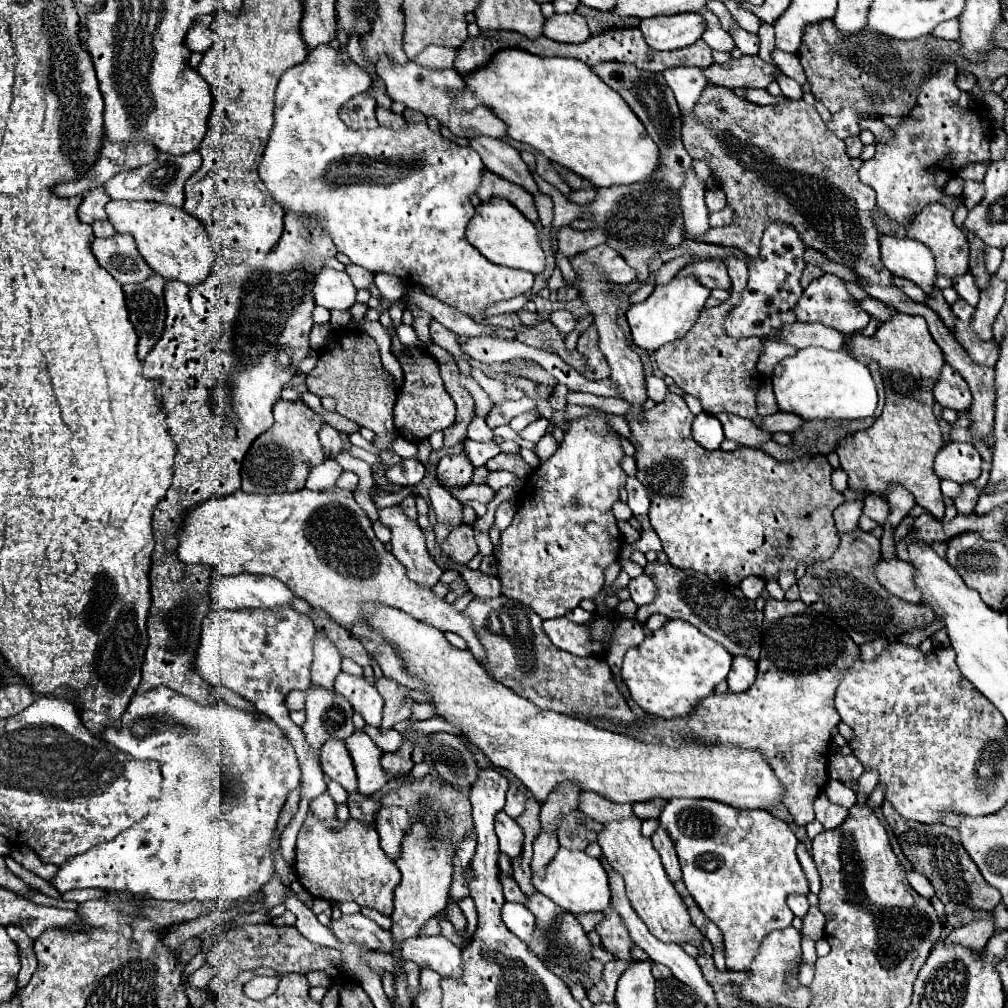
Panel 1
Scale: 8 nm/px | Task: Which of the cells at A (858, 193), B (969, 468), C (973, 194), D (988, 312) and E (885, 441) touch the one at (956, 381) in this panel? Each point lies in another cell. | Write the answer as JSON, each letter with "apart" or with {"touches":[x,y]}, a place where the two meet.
{"A":{"touches":[964,381]},"B":"apart","C":"apart","D":"apart","E":{"touches":[936,381]}}

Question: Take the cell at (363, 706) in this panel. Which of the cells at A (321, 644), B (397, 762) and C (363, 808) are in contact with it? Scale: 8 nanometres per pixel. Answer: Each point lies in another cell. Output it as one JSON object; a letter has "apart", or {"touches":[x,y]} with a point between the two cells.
{"A":{"touches":[334,680]},"B":"apart","C":"apart"}

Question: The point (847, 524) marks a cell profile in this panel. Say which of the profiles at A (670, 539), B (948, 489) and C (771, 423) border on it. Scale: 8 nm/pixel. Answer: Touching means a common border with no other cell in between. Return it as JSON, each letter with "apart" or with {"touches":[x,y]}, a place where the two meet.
{"A":{"touches":[833,517]},"B":"apart","C":"apart"}

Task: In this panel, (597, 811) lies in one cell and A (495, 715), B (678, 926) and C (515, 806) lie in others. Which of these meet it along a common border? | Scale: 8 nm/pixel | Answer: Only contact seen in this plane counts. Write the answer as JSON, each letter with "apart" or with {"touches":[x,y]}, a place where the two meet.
{"A":{"touches":[606,797]},"B":{"touches":[618,820]},"C":"apart"}

